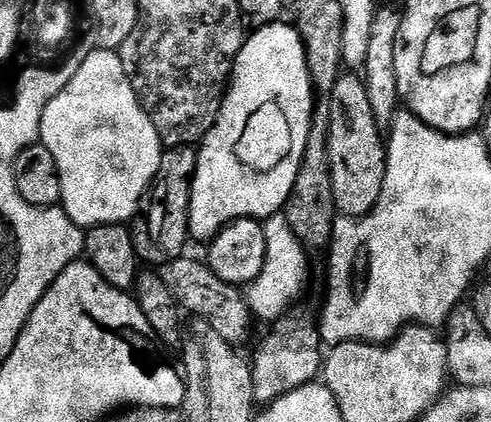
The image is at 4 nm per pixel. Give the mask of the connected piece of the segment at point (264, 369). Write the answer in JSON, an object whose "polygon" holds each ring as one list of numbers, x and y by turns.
{"polygon":[[288,314,270,325,271,333,264,338,256,350,255,356,250,357,251,369,253,370,253,394,255,403,259,406,271,404,277,398,297,390,301,386,312,383,320,375,325,359,325,345,323,337,319,334,319,325,314,319,307,316,294,316]]}

